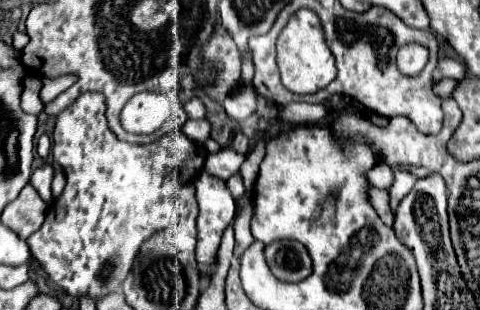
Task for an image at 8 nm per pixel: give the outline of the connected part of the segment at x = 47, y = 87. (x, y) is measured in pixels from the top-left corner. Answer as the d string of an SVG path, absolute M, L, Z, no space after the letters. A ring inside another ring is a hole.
M59 76L55 80L43 80L43 88L41 88L41 100L43 104L51 102L57 94L61 94L63 90L67 90L77 78L75 76Z

